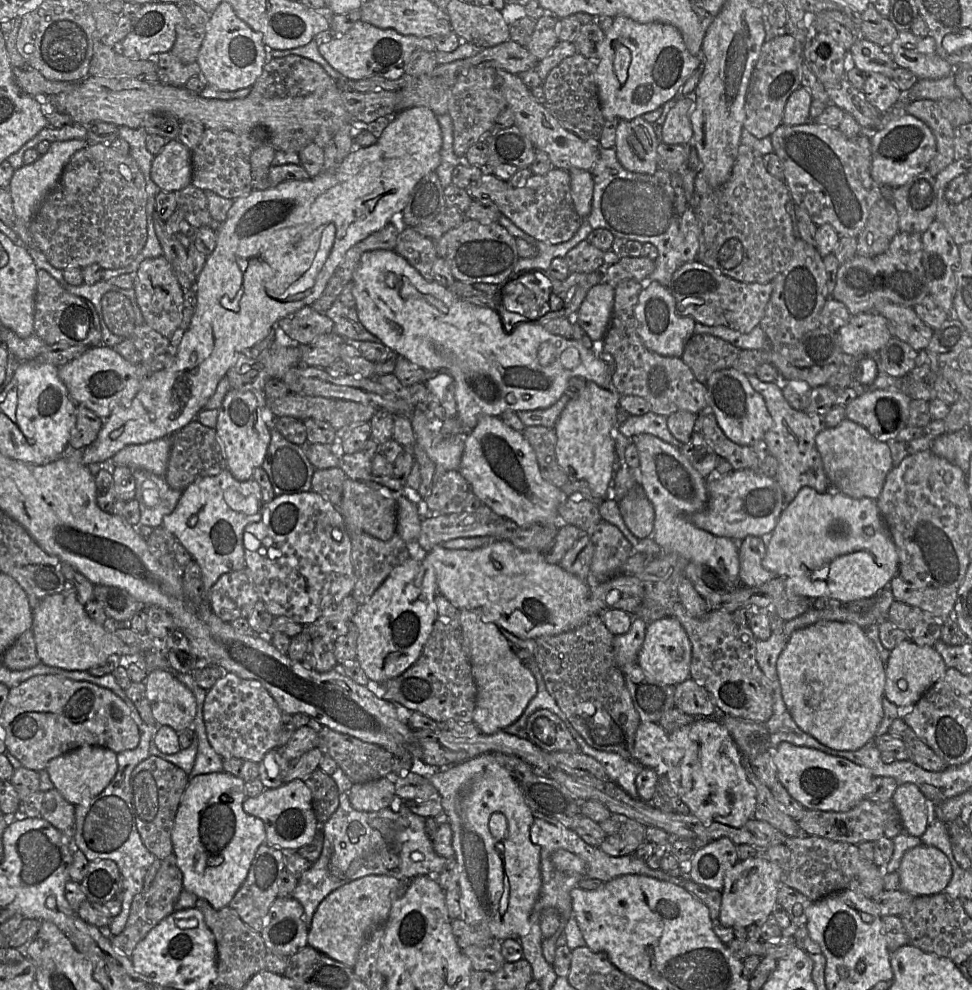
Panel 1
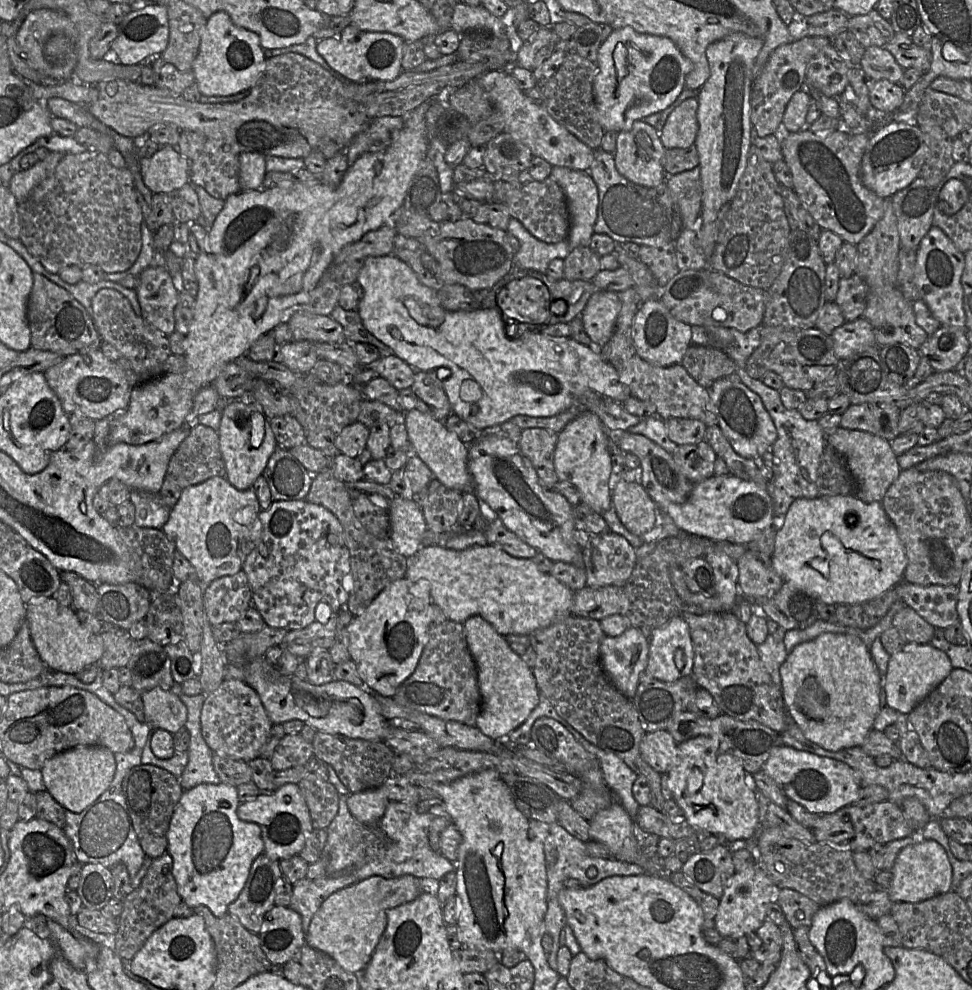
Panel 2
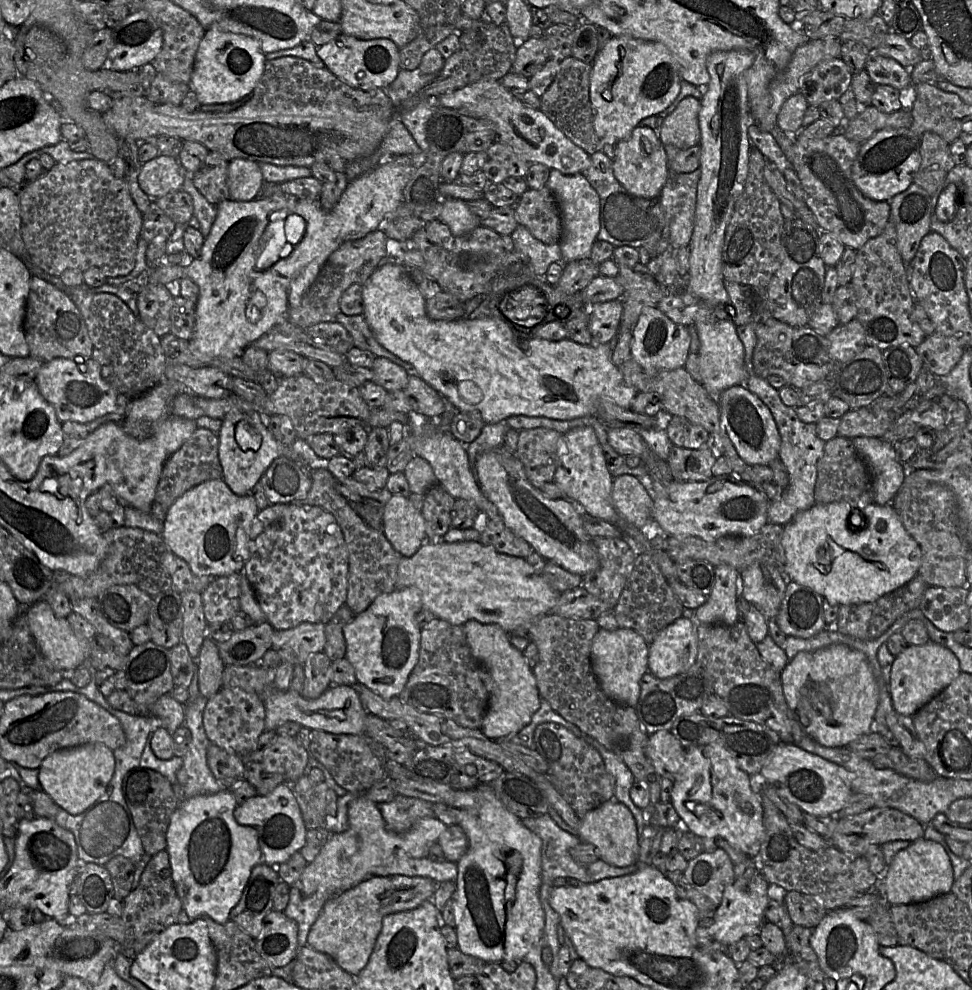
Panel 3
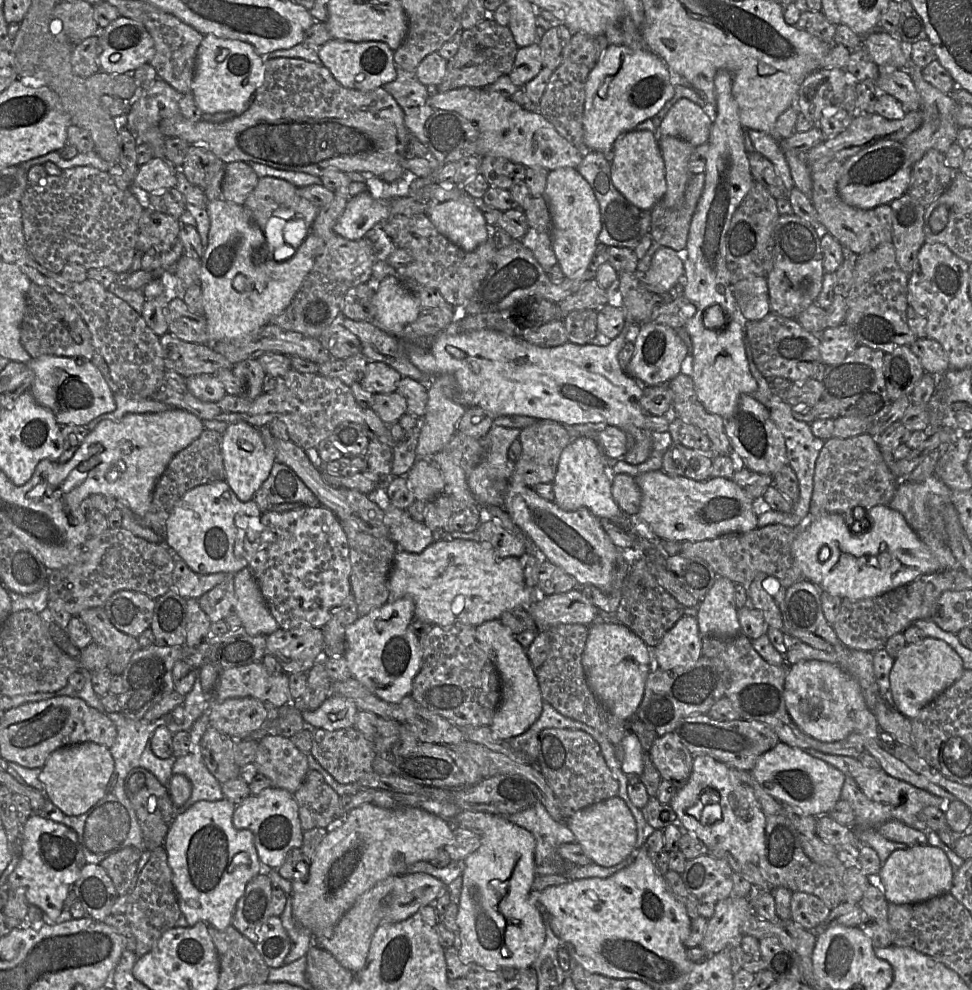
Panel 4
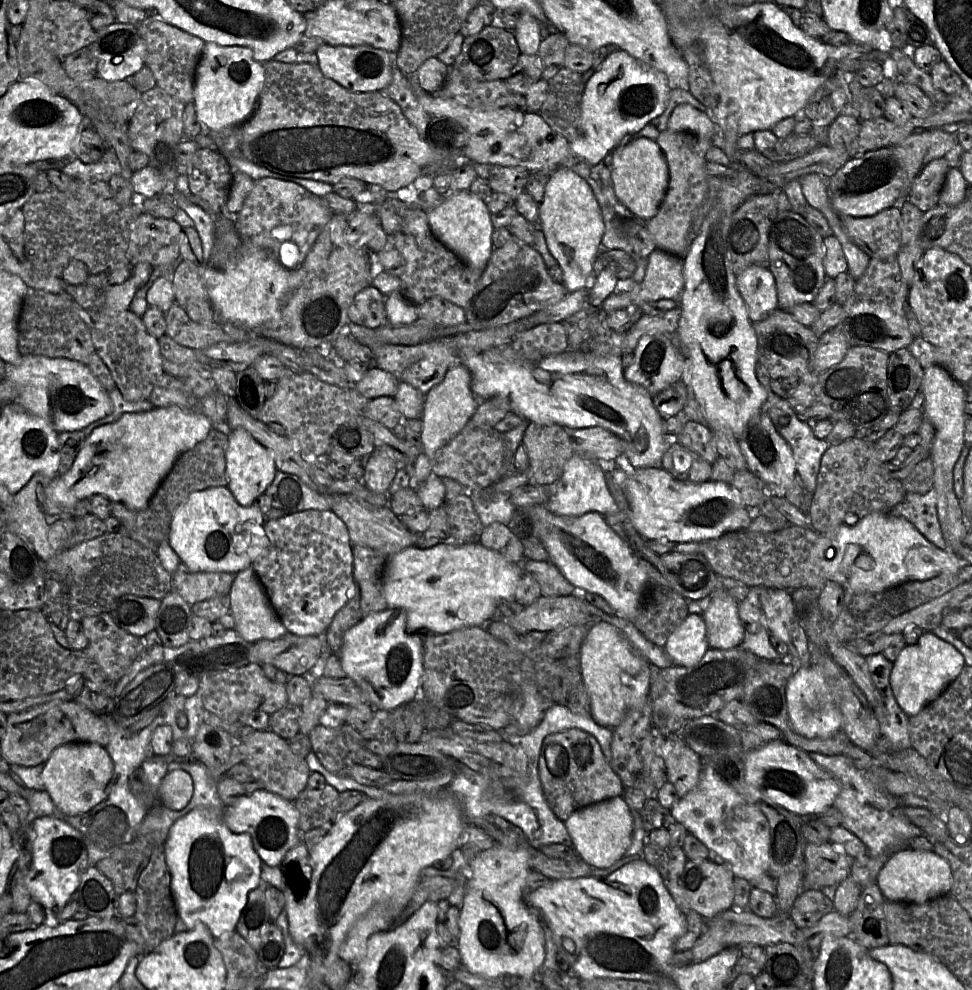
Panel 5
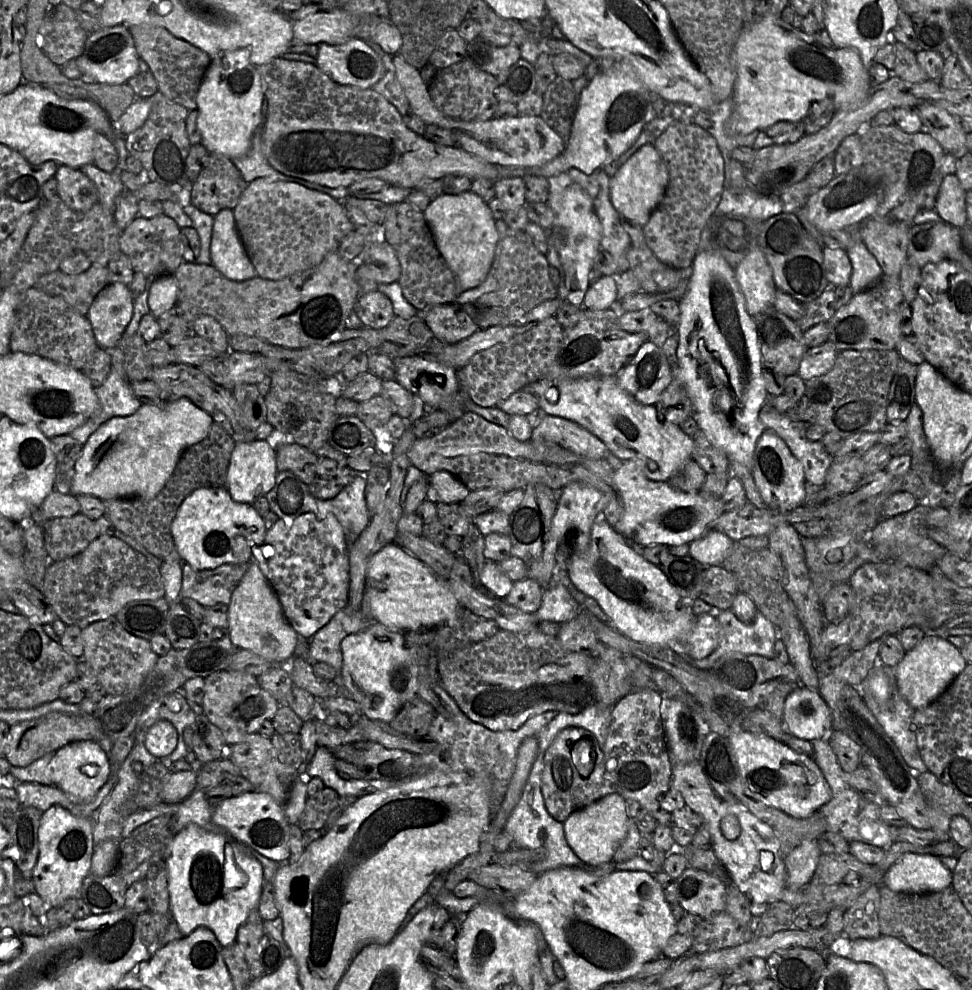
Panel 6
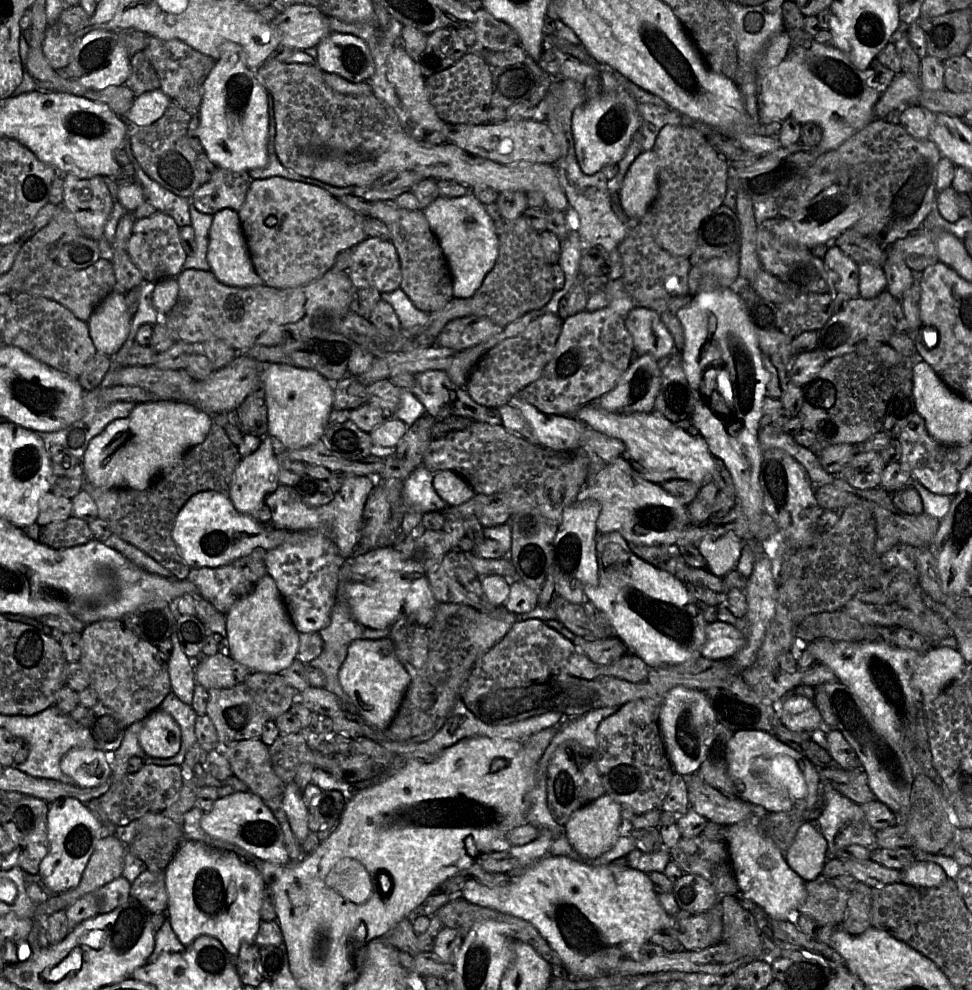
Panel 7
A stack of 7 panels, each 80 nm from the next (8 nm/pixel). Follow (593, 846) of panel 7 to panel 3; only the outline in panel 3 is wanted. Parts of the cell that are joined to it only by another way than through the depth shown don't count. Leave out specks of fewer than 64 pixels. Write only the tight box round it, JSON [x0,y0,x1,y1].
[578,799,640,866]

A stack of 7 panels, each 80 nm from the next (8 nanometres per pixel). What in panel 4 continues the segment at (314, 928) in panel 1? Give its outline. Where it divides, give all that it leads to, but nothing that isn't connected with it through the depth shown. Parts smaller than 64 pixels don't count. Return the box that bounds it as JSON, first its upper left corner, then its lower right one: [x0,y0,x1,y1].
[315,874,448,973]

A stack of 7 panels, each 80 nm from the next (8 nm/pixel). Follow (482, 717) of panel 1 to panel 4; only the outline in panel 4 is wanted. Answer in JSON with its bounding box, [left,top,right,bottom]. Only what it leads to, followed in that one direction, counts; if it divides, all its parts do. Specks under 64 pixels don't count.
[475,619,543,740]

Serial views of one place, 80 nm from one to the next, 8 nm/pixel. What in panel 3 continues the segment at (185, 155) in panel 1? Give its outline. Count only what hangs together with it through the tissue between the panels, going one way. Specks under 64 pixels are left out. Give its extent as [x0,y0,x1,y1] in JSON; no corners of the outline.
[139,154,185,199]

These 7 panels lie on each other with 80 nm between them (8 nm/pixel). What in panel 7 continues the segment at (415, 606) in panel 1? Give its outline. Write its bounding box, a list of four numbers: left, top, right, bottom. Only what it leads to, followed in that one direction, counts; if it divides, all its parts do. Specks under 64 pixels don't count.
[338,637,412,732]

